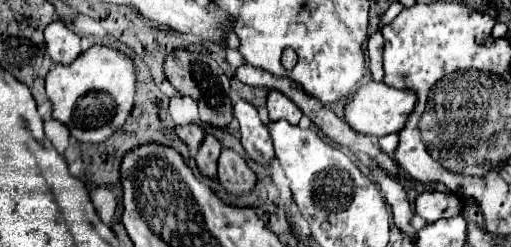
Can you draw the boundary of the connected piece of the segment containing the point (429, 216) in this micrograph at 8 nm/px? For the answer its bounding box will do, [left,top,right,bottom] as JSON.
[416,190,464,224]

